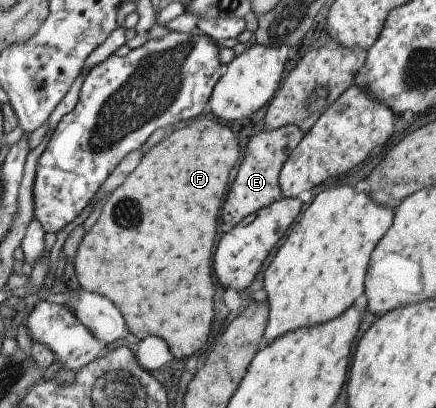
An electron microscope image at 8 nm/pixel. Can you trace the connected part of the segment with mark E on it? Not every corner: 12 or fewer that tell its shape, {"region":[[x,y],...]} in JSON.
{"region":[[295,125],[248,140],[220,221],[234,227],[282,197],[277,177]]}

